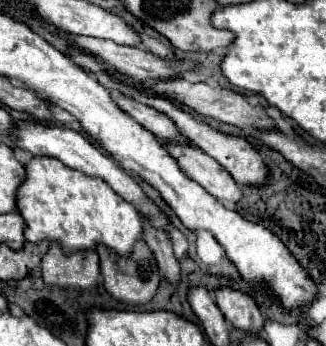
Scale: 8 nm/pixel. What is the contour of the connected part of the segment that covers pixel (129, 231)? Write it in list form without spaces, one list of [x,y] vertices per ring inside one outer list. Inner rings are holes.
[[[32,157],[28,163],[24,163],[24,169],[26,169],[26,181],[22,181],[22,185],[18,187],[16,207],[24,219],[26,241],[30,243],[38,243],[42,239],[58,241],[66,251],[94,249],[98,243],[104,243],[118,255],[132,253],[134,243],[142,237],[142,219],[140,213],[134,209],[134,205],[118,197],[114,189],[110,189],[110,185],[106,185],[98,177],[76,173],[76,169],[62,165],[62,161],[54,157]]]

